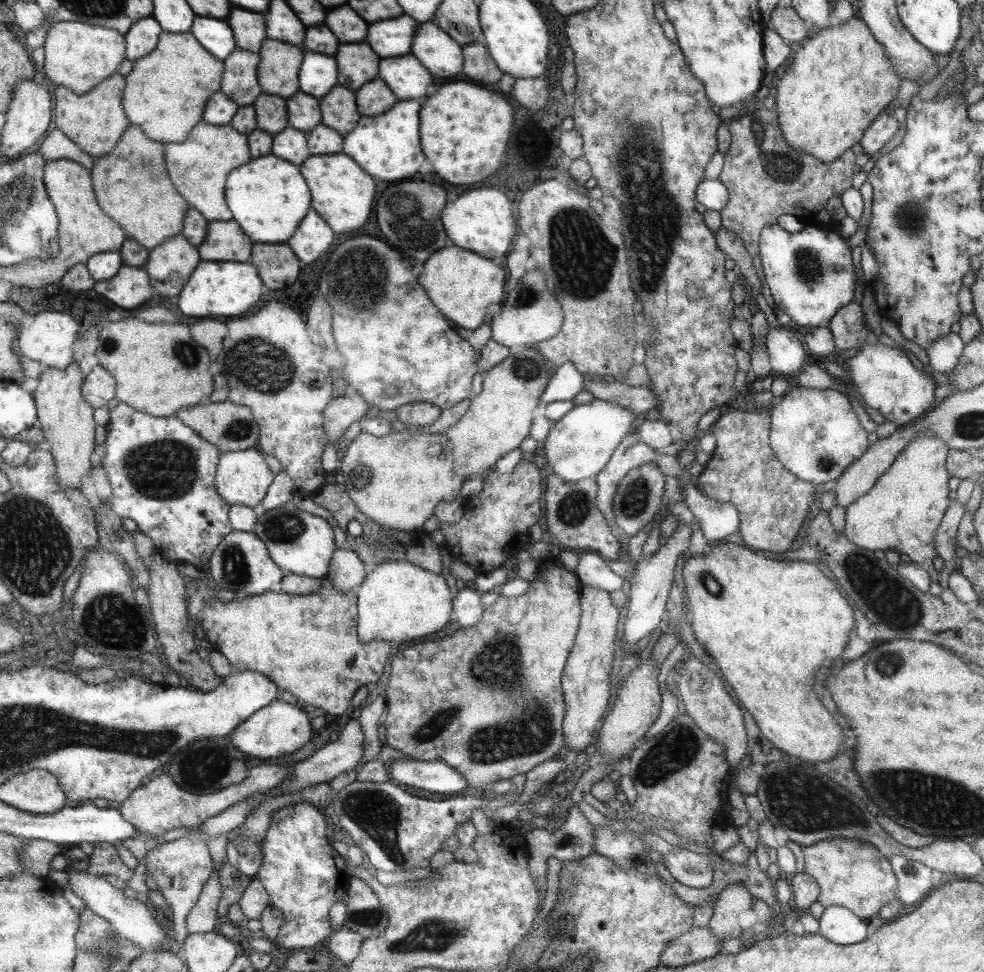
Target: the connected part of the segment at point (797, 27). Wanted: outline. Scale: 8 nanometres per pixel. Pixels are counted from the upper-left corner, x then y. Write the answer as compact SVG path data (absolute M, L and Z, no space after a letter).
M776 6L767 23L771 29L786 43L802 43L807 30L803 20L789 6Z

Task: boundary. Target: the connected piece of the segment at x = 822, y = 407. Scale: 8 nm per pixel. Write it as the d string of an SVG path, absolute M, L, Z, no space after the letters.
M793 388L775 400L771 407L773 410L769 436L771 437L772 452L775 454L776 460L799 480L821 487L823 483L844 475L844 472L868 451L867 434L859 426L849 400L834 388Z

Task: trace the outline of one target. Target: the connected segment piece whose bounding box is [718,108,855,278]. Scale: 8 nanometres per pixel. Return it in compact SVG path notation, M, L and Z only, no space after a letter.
M775 108L772 110L755 110L747 116L741 116L738 120L730 120L726 124L730 132L730 143L727 150L722 154L724 163L718 179L728 189L728 202L720 210L720 226L737 235L743 248L749 254L757 276L764 276L762 264L758 254L758 240L763 227L777 225L777 216L791 214L799 222L807 226L836 227L831 214L827 211L827 202L833 196L839 196L844 190L851 187L853 178L853 166L855 166L855 154L848 149L833 162L821 162L808 153L791 148L787 140L784 140L783 132L780 132L779 114Z

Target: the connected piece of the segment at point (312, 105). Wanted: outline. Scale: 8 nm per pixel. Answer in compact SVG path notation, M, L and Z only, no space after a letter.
M298 90L287 98L288 126L308 132L321 120L320 103L316 97Z

